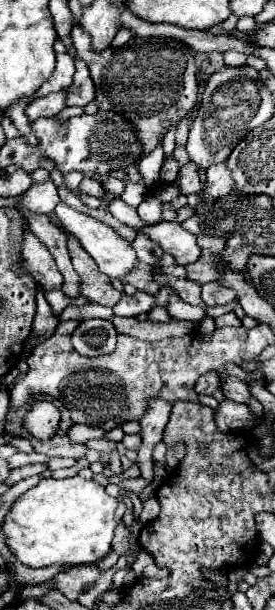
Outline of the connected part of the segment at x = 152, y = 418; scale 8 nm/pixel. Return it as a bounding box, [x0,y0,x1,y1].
[139,398,171,483]

